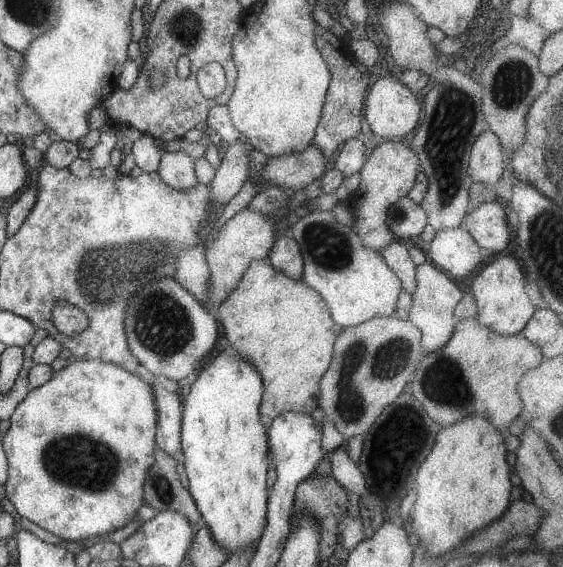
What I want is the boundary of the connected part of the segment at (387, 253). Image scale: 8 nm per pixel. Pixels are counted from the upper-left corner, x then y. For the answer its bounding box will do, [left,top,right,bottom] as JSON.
[380,239,416,295]

